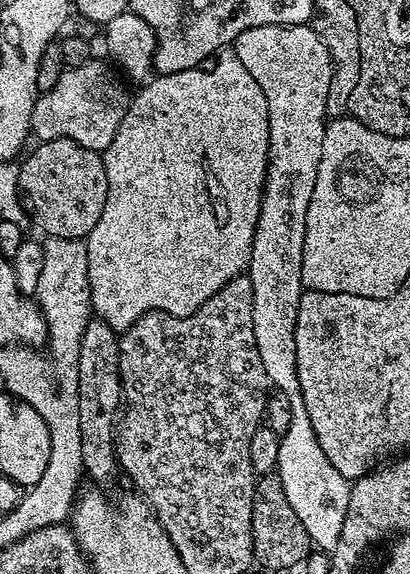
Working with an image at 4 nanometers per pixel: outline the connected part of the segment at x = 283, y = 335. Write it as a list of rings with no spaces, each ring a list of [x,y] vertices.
[[[310,23],[306,24],[274,24],[273,26],[253,26],[253,30],[245,30],[233,45],[237,58],[241,58],[241,66],[253,74],[253,82],[261,86],[265,94],[265,102],[269,110],[269,150],[267,151],[267,173],[263,183],[263,197],[259,207],[259,217],[257,218],[257,230],[251,243],[251,263],[249,265],[249,275],[253,286],[253,338],[257,338],[257,354],[261,354],[261,366],[265,366],[265,374],[268,381],[273,385],[274,391],[280,396],[289,398],[289,410],[293,410],[289,421],[289,430],[279,438],[279,449],[277,450],[277,466],[275,471],[281,478],[281,486],[285,490],[285,498],[289,498],[289,506],[293,506],[293,511],[297,513],[297,518],[301,518],[301,526],[305,526],[305,534],[309,534],[311,541],[315,542],[320,551],[330,552],[336,548],[337,539],[341,538],[341,526],[345,526],[345,510],[349,510],[349,494],[351,484],[329,462],[325,455],[325,450],[321,450],[321,442],[317,442],[317,434],[313,434],[313,422],[309,422],[309,410],[305,410],[305,398],[301,394],[301,382],[297,378],[297,310],[304,294],[303,279],[301,278],[301,262],[303,261],[303,251],[305,250],[305,218],[309,214],[309,198],[313,198],[313,186],[317,186],[317,166],[321,166],[321,142],[325,138],[327,129],[327,99],[329,98],[329,82],[331,81],[331,59],[329,50],[325,42],[315,33]]]

